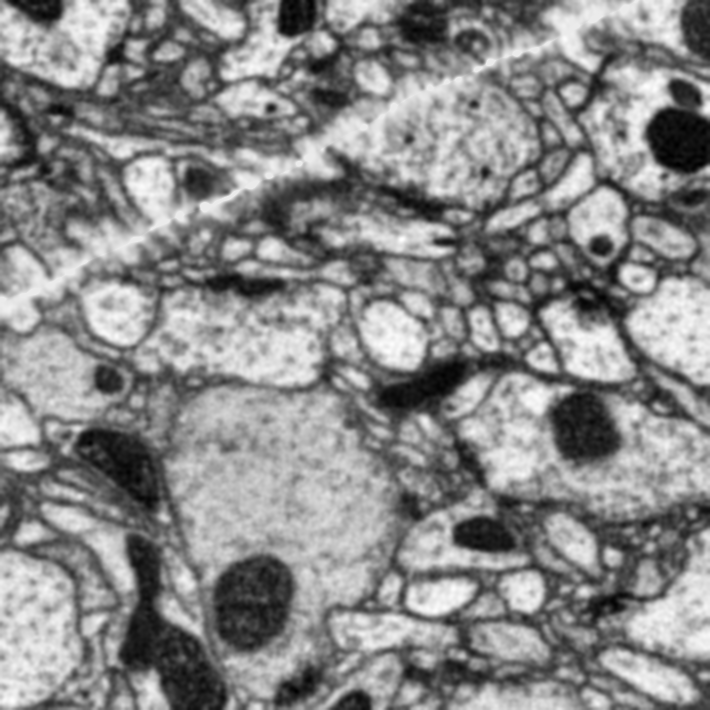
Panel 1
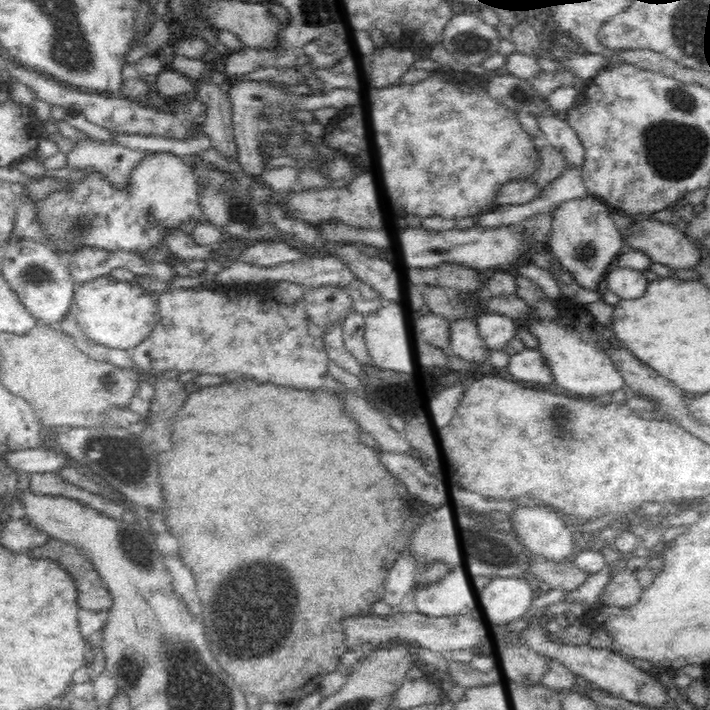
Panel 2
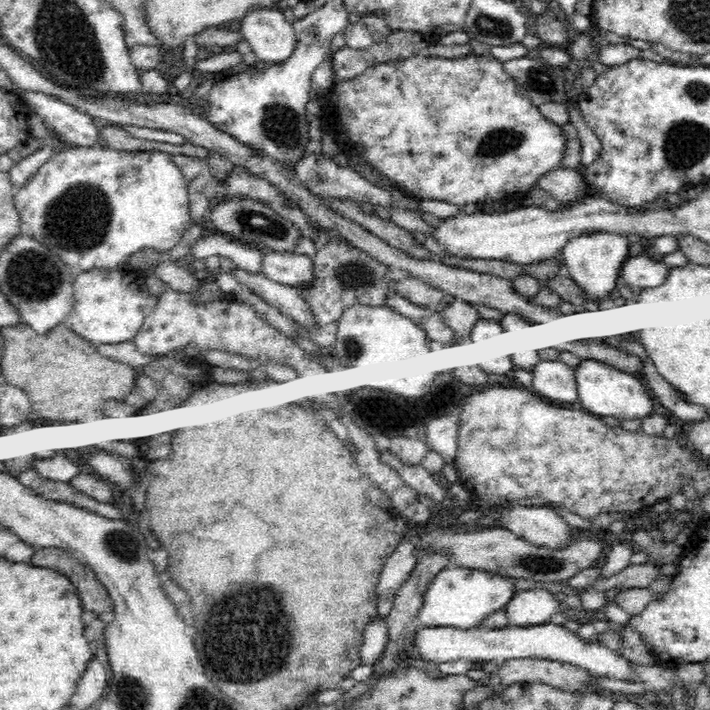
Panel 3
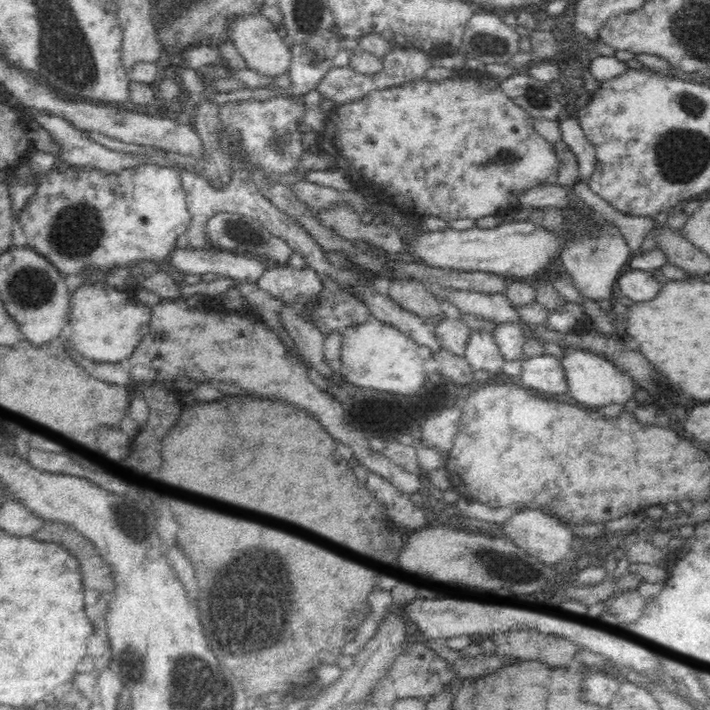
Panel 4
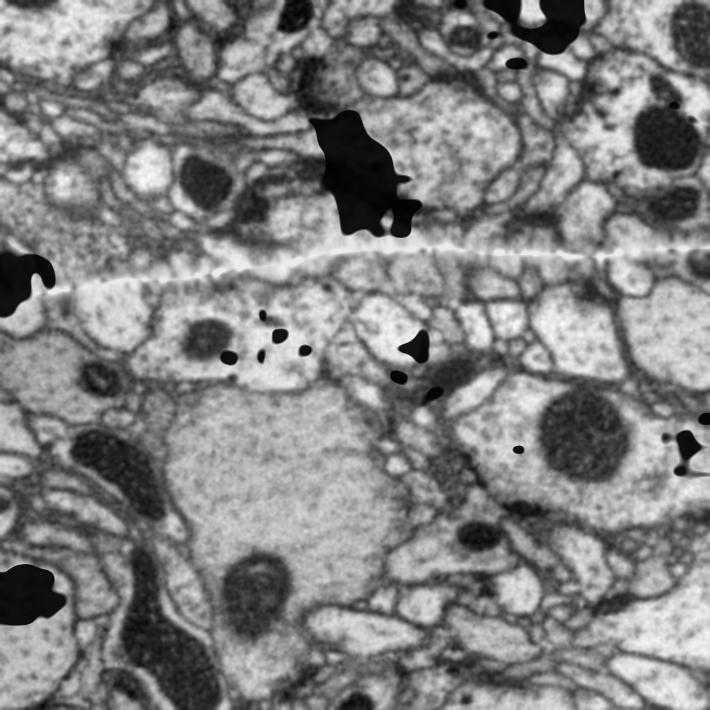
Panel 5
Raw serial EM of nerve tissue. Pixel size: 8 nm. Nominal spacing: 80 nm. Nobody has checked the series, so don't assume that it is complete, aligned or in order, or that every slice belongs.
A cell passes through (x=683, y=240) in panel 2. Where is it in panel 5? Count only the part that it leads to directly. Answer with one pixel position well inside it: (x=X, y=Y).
(x=628, y=231)

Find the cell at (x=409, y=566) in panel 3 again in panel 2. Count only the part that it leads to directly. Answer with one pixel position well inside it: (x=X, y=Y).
(x=400, y=579)

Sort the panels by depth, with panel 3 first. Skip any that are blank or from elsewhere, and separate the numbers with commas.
3, 4, 2, 1, 5

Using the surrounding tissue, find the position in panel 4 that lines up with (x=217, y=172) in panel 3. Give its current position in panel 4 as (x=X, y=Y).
(x=217, y=190)

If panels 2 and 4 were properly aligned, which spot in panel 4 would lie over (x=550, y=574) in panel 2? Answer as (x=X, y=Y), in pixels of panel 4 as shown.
(x=557, y=588)

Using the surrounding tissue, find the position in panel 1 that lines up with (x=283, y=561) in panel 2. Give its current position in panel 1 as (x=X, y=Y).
(x=280, y=561)

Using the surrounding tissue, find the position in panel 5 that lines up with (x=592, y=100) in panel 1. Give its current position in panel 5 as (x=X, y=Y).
(x=579, y=104)

